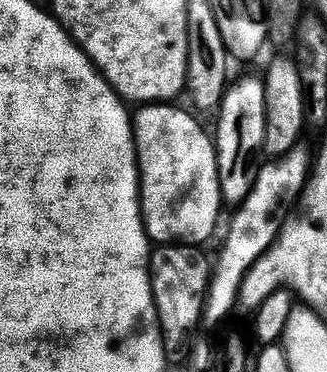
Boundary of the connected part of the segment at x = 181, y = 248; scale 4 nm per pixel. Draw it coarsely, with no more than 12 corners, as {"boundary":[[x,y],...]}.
{"boundary":[[202,248],[151,254],[168,355],[200,328],[213,272]]}

